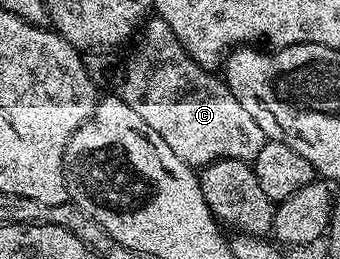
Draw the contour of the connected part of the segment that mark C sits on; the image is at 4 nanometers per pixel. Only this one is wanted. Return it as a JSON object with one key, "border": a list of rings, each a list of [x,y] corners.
{"border":[[[158,17],[149,18],[135,43],[136,48],[126,55],[124,64],[123,101],[134,109],[134,113],[138,113],[138,117],[142,117],[142,121],[146,121],[146,125],[150,125],[154,133],[158,133],[158,137],[162,137],[162,141],[166,141],[166,145],[170,145],[170,149],[174,149],[183,163],[192,169],[203,169],[219,159],[255,161],[266,142],[262,129],[258,129],[254,117],[242,109],[238,97],[230,93],[228,84],[219,74],[207,71],[192,60],[166,21]]]}

